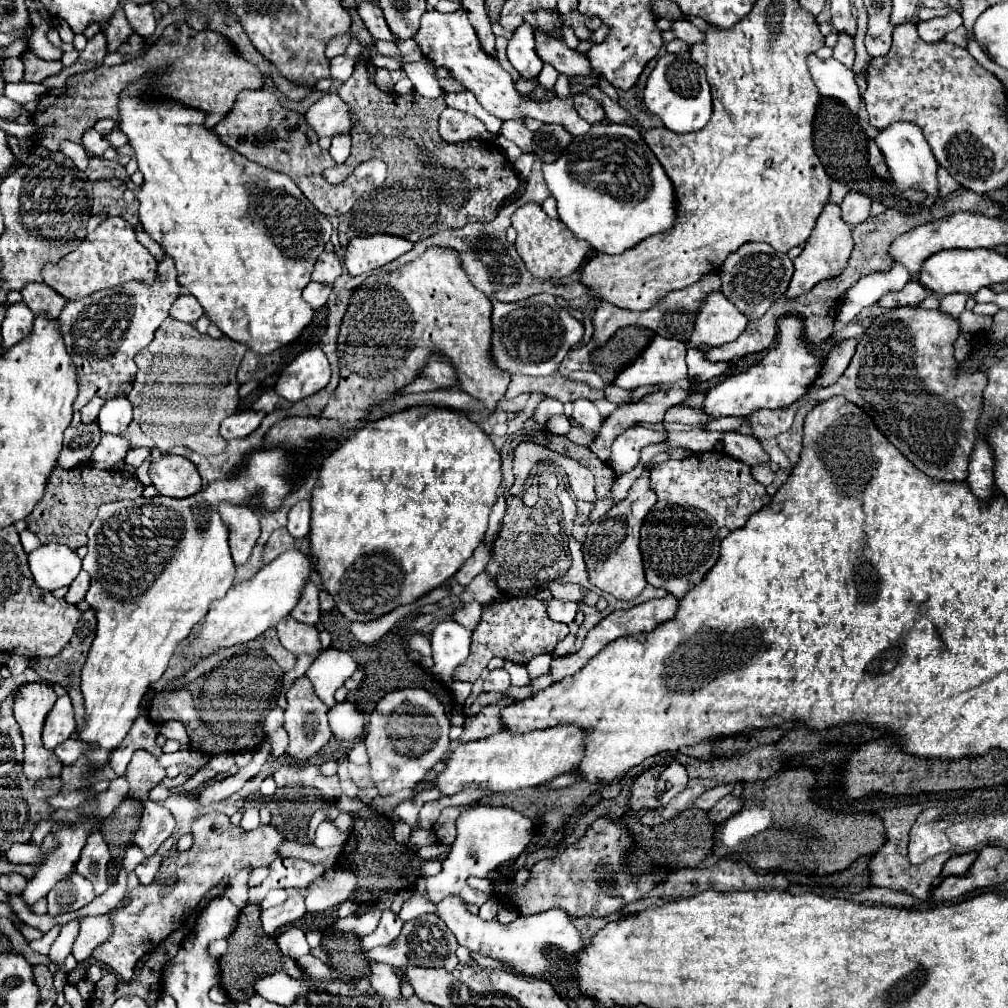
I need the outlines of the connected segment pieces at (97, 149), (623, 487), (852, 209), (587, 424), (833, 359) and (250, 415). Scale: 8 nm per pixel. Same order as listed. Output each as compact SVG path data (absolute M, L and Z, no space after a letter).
M94 128L87 130L82 138L82 143L86 149L89 149L96 156L101 156L111 147L108 141L105 141L103 135L97 133Z
M638 463L630 472L617 478L611 487L611 500L614 505L619 501L622 501L627 497L628 491L632 484L641 476L645 468L645 465Z
M847 193L843 203L841 203L841 213L843 213L843 219L849 223L849 225L859 225L863 223L869 215L871 215L871 199L865 195L865 193Z
M577 399L575 401L575 411L573 411L573 419L579 427L591 431L593 435L597 435L599 431L599 423L603 421L603 417L599 415L597 407L589 401L589 399Z
M847 339L847 341L837 343L831 349L831 353L827 355L825 367L823 367L819 379L815 381L813 387L817 387L817 385L833 385L841 377L841 373L845 373L847 365L849 365L849 361L851 361L851 357L855 353L855 345L857 345L855 339Z
M253 409L237 411L221 423L221 437L225 437L227 441L229 439L243 439L243 437L251 435L261 425L263 417L265 417L265 413L253 411Z

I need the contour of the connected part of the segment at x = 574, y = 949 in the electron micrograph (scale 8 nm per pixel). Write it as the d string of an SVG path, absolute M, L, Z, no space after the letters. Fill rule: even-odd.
M445 897L435 905L435 909L445 925L455 933L459 945L467 947L471 953L505 961L513 967L513 971L525 973L525 977L541 977L543 981L557 981L559 985L567 985L567 999L575 1003L585 1003L585 999L591 999L577 991L573 965L577 965L577 953L585 949L585 941L581 931L573 925L573 919L565 915L565 909L549 909L531 917L517 917L507 925L499 921L483 921L479 915L471 915L461 897Z

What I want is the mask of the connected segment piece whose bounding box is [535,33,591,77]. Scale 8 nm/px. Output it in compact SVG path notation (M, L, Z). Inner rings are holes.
M537 33L535 41L537 41L537 55L545 63L551 63L559 73L567 77L589 77L591 65L585 53L569 49L563 41L557 41L545 33Z

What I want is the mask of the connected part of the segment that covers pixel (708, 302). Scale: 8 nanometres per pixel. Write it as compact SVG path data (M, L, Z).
M721 291L709 293L697 311L691 343L719 347L735 341L745 331L745 327L745 315L731 301L727 301Z

